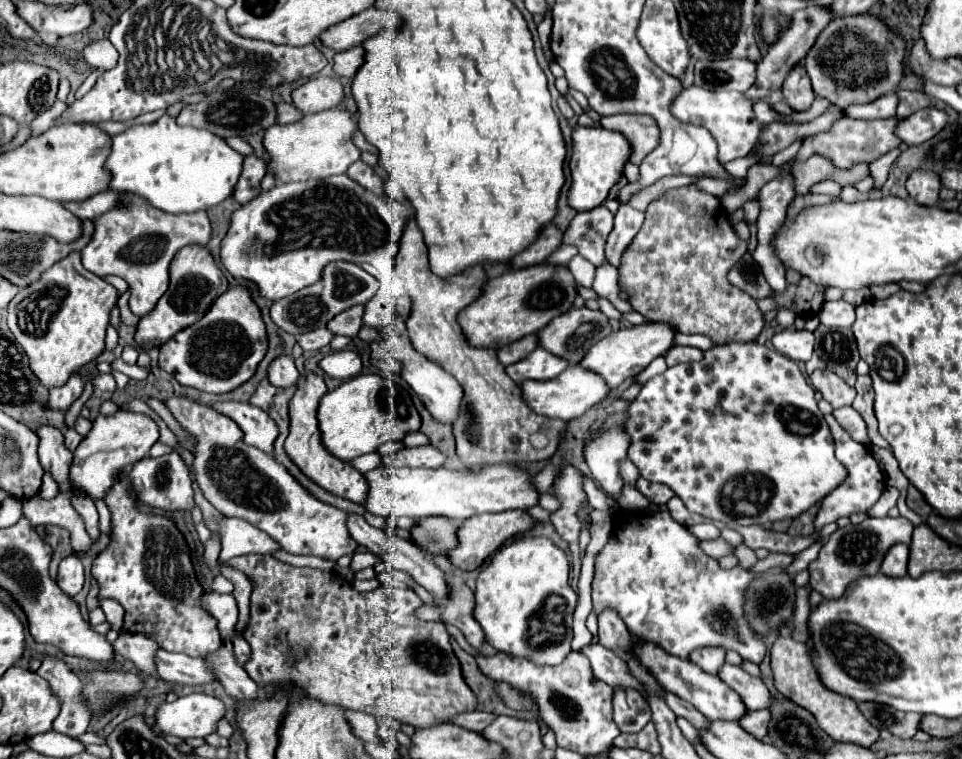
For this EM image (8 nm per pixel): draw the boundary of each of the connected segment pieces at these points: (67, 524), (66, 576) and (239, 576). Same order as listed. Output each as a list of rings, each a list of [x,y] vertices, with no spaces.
[[[60,494],[52,500],[32,496],[32,498],[24,500],[22,504],[24,504],[24,516],[30,520],[32,526],[56,524],[56,526],[70,530],[70,542],[72,542],[74,550],[78,550],[78,552],[86,552],[88,546],[92,544],[82,518],[74,512],[74,508],[70,508],[70,502],[64,494]]]
[[[70,554],[66,558],[62,558],[60,566],[58,566],[58,580],[56,584],[64,590],[66,596],[74,596],[82,590],[84,584],[84,568],[80,562],[78,554]]]
[[[218,560],[218,568],[220,568],[220,574],[234,584],[232,594],[234,594],[234,598],[238,602],[238,610],[240,610],[238,624],[236,624],[236,636],[244,636],[244,630],[250,620],[250,592],[252,592],[250,580],[248,580],[248,576],[244,576],[244,572],[228,566],[226,562]]]

